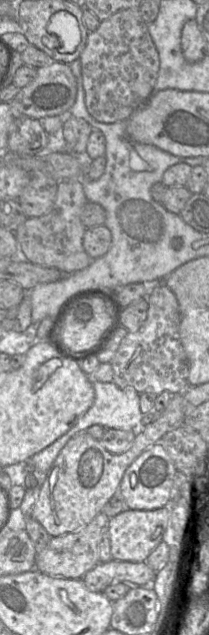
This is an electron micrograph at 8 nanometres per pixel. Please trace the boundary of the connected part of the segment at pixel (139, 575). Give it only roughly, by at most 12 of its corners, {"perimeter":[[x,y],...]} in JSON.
{"perimeter":[[146,562],[98,563],[82,581],[102,593],[111,584],[150,585],[156,572]]}

